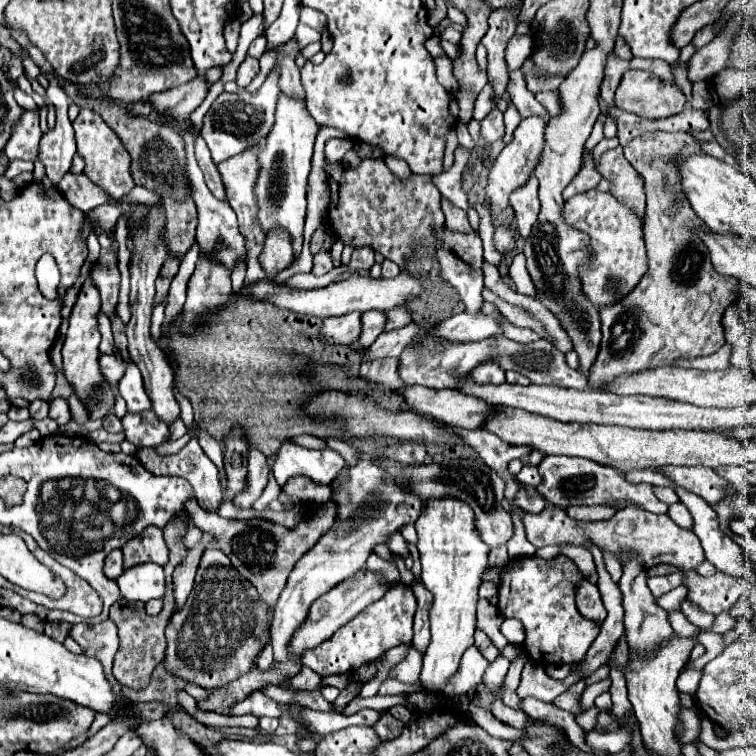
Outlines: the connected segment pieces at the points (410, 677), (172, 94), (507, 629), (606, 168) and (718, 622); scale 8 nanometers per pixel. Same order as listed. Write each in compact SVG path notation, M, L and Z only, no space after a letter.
M412 648L410 654L406 656L406 660L402 660L396 668L389 672L388 678L396 678L404 684L416 684L420 670L422 670L422 654L418 654L418 650Z
M198 76L196 80L184 86L152 94L146 102L152 102L152 106L156 106L156 114L164 114L164 118L176 118L176 124L180 124L188 118L190 112L194 112L200 106L200 102L206 98L206 92L208 84L202 76Z
M504 620L502 622L502 634L510 644L522 644L524 642L524 628L518 620Z
M618 146L608 150L596 168L612 182L610 192L626 206L634 208L640 216L644 216L644 178L640 178L636 168L624 158L622 148Z
M718 614L716 620L714 620L714 626L712 626L710 630L712 630L712 632L720 632L720 634L724 634L724 632L734 630L736 624L738 624L738 620L732 618L730 614Z

